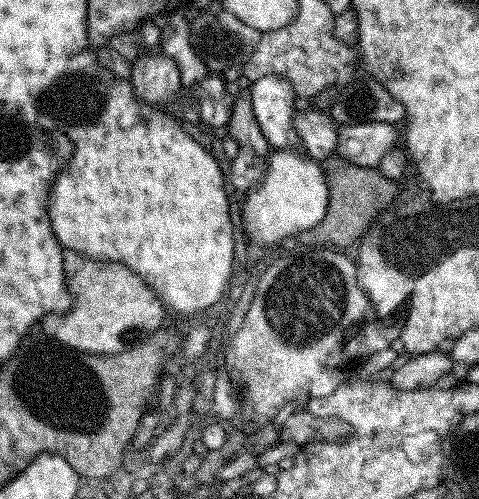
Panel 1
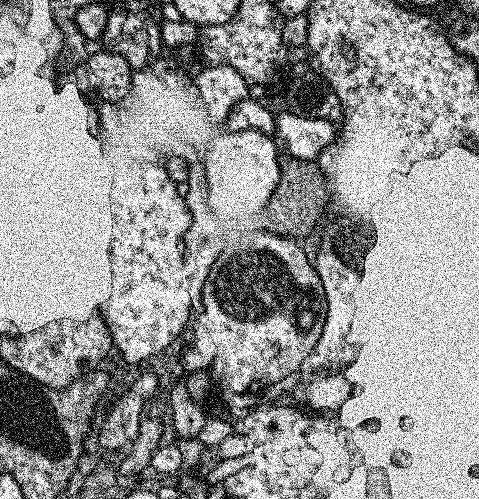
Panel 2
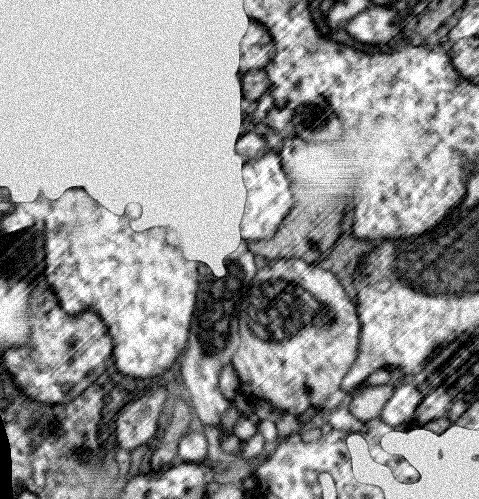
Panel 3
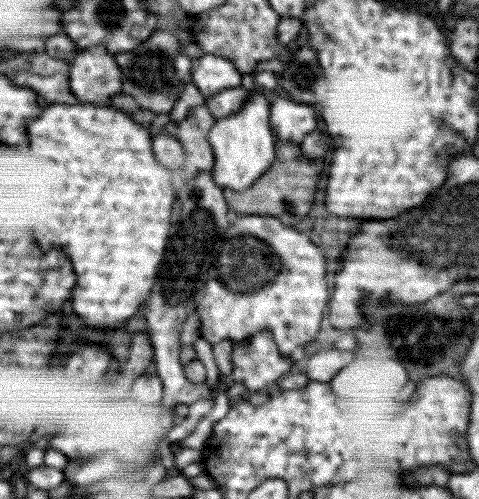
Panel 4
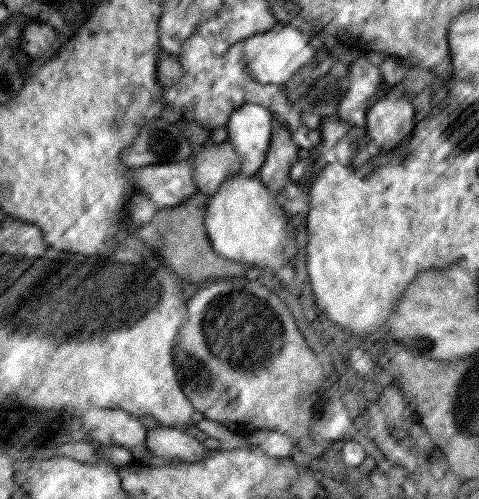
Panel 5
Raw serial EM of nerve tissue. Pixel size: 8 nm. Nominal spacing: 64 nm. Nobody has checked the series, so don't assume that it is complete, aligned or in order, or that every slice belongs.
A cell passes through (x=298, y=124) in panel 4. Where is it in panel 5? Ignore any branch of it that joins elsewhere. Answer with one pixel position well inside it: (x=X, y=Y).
(x=168, y=184)

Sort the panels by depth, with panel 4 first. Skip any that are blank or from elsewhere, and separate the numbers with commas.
4, 3, 2, 5, 1

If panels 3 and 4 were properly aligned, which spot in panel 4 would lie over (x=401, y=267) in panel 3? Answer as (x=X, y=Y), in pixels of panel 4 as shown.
(x=374, y=238)

